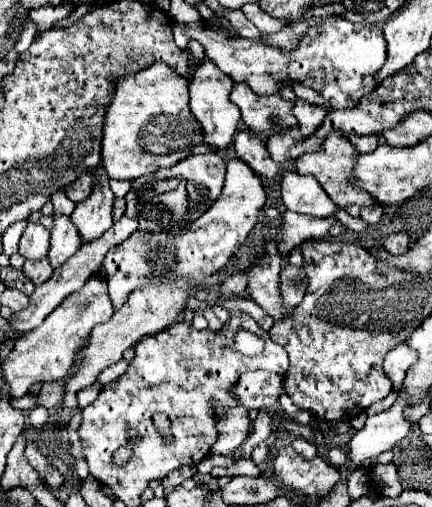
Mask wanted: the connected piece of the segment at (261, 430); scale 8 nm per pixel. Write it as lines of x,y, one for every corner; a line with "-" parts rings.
259,410
259,416
257,420
253,422
253,428
251,428
251,436
245,440
245,444
241,446
241,458
249,460
251,458
251,452
253,448
267,440
267,436
271,434
271,418
269,418
269,412
267,410

